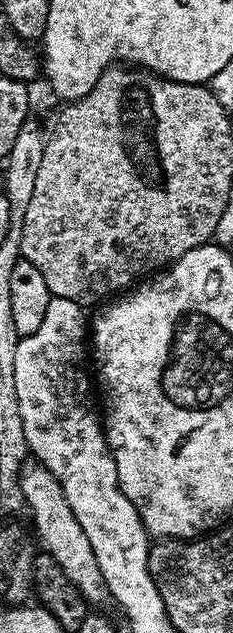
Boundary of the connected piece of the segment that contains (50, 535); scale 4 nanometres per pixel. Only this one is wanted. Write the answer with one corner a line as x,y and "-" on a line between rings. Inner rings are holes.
27,464
23,467
19,483
26,509
31,509
31,522
35,525
33,534
38,545
46,553
51,554
53,560
57,560
57,564
61,564
61,572
65,572
65,576
73,580
73,584
83,593
88,603
107,602
109,595
102,583
103,573
101,568
97,568
93,548
90,547
89,539
85,537
77,516
73,516
73,508
69,508
69,500
65,500
65,492
61,492
61,484
57,484
53,472
38,464

